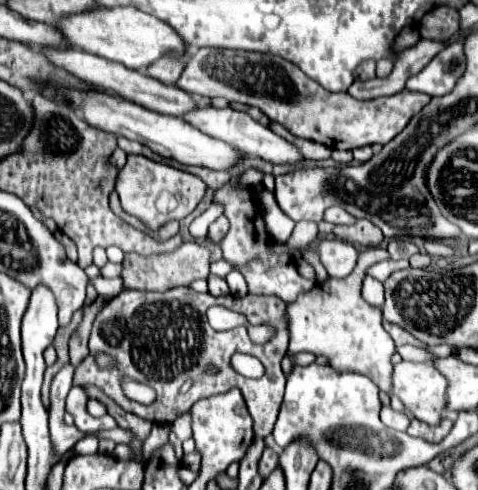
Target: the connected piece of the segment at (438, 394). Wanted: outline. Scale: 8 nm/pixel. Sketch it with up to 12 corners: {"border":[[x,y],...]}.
{"border":[[399,362],[391,394],[437,426],[447,380],[431,362]]}

